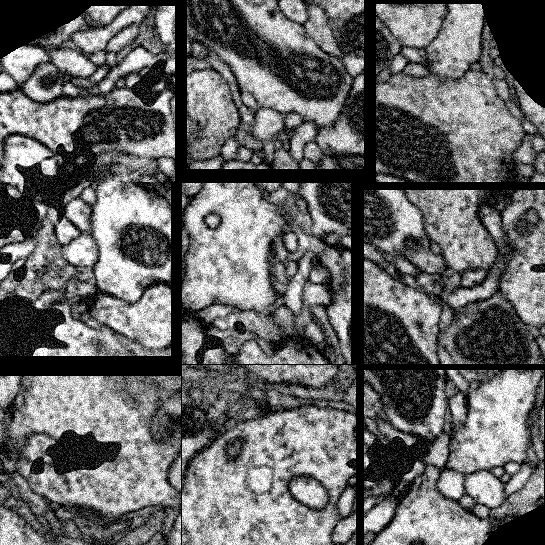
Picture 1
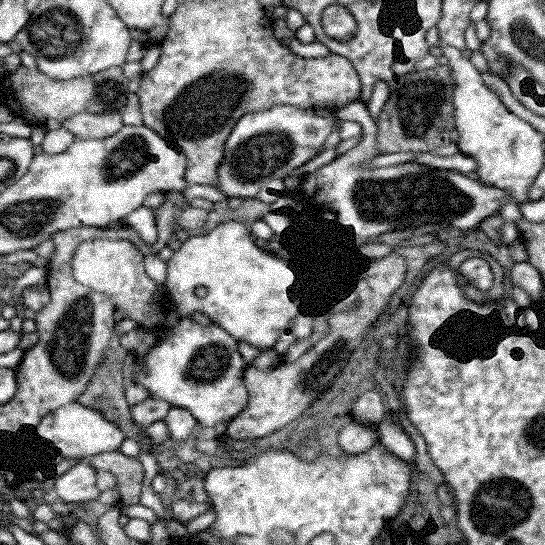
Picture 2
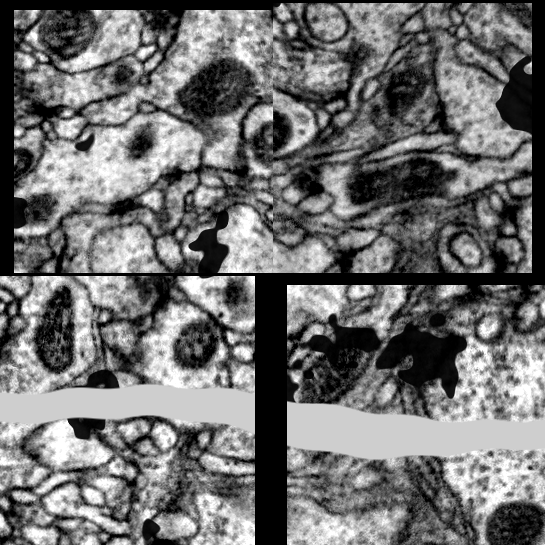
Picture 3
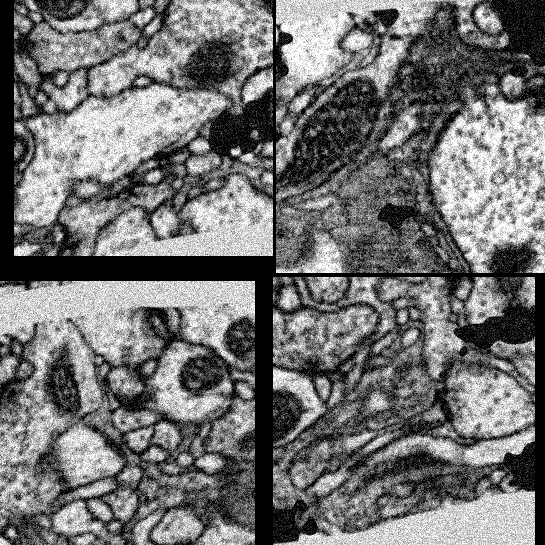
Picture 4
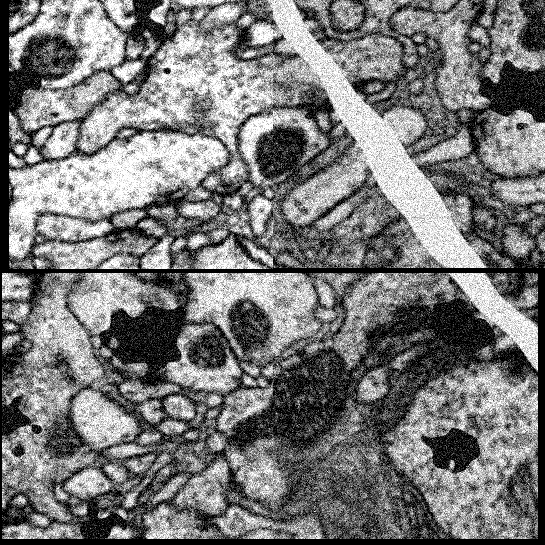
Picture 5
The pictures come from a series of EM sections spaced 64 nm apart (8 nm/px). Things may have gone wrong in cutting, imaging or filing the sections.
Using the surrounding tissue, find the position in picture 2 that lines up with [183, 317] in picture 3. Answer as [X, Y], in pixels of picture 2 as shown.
[201, 334]

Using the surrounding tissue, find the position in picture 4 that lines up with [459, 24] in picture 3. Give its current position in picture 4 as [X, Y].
[459, 310]

